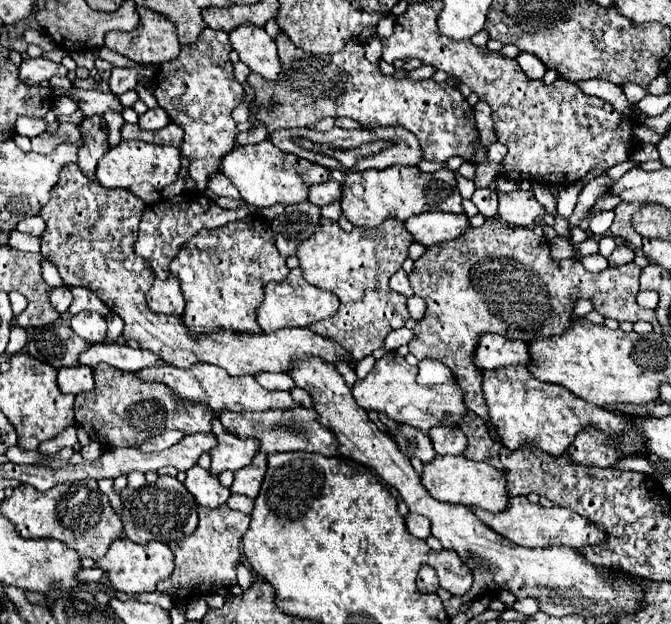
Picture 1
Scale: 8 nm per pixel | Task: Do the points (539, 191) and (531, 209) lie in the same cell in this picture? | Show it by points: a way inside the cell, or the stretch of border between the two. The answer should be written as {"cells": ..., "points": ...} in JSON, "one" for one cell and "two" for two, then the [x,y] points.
{"cells":"two","points":[[531,190],[531,192],[533,192],[534,194],[534,197],[537,199],[537,202],[540,202],[546,208],[547,216]]}

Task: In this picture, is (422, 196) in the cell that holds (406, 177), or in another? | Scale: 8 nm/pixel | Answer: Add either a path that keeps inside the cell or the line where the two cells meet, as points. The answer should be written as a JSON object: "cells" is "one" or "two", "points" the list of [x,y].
{"cells":"one","points":[[410,190]]}

